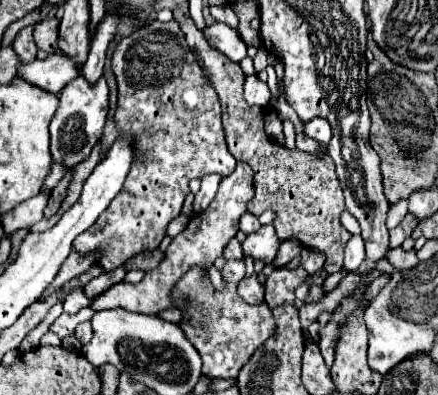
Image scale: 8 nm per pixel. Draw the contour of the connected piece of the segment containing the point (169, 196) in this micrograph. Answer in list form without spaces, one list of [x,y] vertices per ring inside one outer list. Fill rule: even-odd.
[[[167,22],[167,26],[159,28],[157,34],[159,38],[153,36],[153,28],[145,26],[135,30],[131,36],[119,42],[111,58],[111,68],[115,72],[119,90],[115,110],[115,128],[119,130],[117,138],[131,136],[135,156],[121,192],[111,200],[109,208],[97,218],[97,222],[73,240],[73,250],[81,256],[95,252],[95,264],[105,272],[111,272],[133,256],[145,250],[153,250],[161,244],[161,240],[167,236],[167,224],[181,214],[181,206],[189,194],[189,182],[193,178],[203,178],[211,172],[219,176],[229,176],[229,172],[233,172],[237,164],[225,144],[217,92],[205,78],[191,48],[187,46],[179,22]]]

